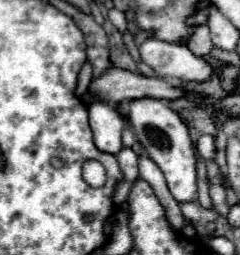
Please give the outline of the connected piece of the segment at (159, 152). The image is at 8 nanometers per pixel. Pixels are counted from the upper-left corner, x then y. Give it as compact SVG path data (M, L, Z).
M144 97L138 101L128 101L128 119L138 141L146 149L146 155L162 169L172 197L178 203L192 201L196 195L196 157L188 127L182 123L178 113L160 99Z

